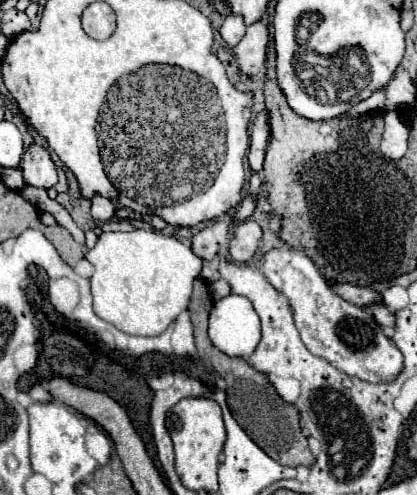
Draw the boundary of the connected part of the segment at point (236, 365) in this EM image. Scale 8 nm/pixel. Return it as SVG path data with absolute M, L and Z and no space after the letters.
M202 281L202 285L198 283L196 293L194 293L188 309L190 309L190 317L192 317L192 325L194 325L196 349L210 359L214 371L226 381L228 407L230 407L234 419L238 421L238 425L246 431L246 435L280 465L286 465L286 467L298 467L298 465L310 467L310 465L314 465L316 457L310 453L308 441L300 429L300 411L292 403L282 401L282 397L278 395L278 391L274 389L274 385L270 383L266 373L252 369L252 365L248 365L248 361L244 357L232 359L232 357L224 355L208 339L206 329L208 329L208 313L212 309L212 297L210 297L210 291L208 291L204 281Z

